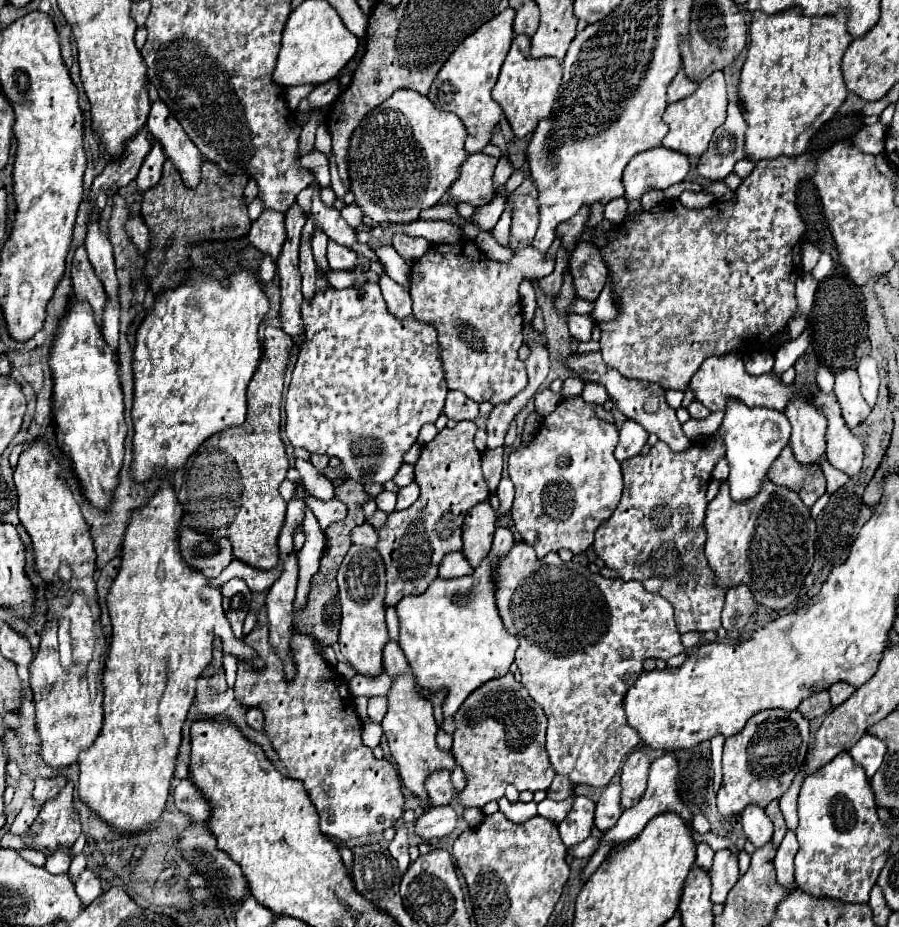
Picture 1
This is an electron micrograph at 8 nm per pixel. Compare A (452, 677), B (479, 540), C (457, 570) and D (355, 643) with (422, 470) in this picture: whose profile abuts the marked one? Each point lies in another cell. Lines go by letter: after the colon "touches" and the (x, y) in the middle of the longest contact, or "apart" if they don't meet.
A: touches (416, 594)
B: touches (464, 519)
C: touches (443, 557)
D: touches (385, 575)

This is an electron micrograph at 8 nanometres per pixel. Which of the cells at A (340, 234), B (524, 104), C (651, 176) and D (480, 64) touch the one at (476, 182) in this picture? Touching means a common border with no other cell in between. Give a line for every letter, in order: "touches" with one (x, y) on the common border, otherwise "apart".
A: apart
B: apart
C: apart
D: touches (475, 152)

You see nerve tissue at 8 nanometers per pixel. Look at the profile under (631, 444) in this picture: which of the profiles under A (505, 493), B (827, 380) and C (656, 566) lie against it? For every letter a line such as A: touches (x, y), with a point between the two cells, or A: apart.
A: apart
B: apart
C: touches (630, 457)

